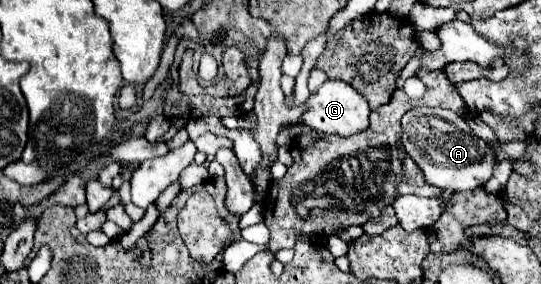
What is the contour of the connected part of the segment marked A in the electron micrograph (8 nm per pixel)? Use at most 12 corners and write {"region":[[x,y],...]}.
{"region":[[414,107],[402,145],[430,185],[484,187],[494,151],[450,109]]}

